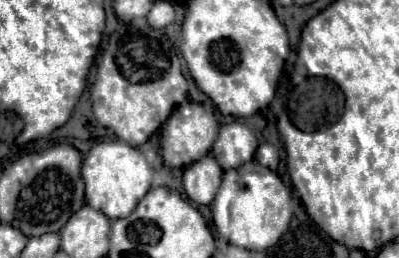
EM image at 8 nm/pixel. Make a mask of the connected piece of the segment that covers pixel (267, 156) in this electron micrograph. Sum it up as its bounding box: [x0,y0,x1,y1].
[255,144,279,170]

